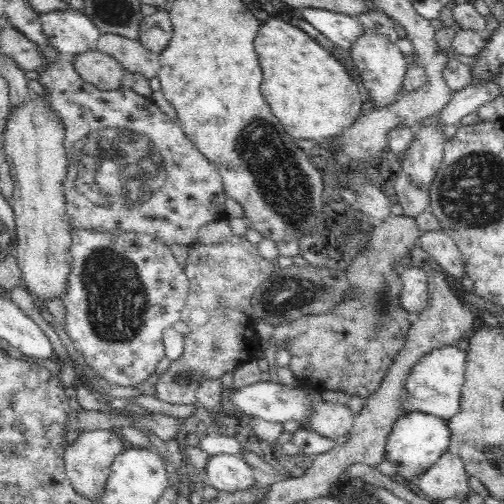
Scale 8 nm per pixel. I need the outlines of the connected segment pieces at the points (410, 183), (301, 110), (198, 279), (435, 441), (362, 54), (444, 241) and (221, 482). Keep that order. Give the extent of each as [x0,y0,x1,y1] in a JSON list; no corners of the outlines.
[[394,170,430,218],[256,20,364,142],[156,236,272,406],[386,410,452,478],[348,30,408,108],[418,230,466,280],[206,454,256,492]]

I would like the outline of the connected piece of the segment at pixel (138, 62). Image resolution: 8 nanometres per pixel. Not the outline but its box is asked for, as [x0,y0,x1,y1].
[94,34,160,80]

